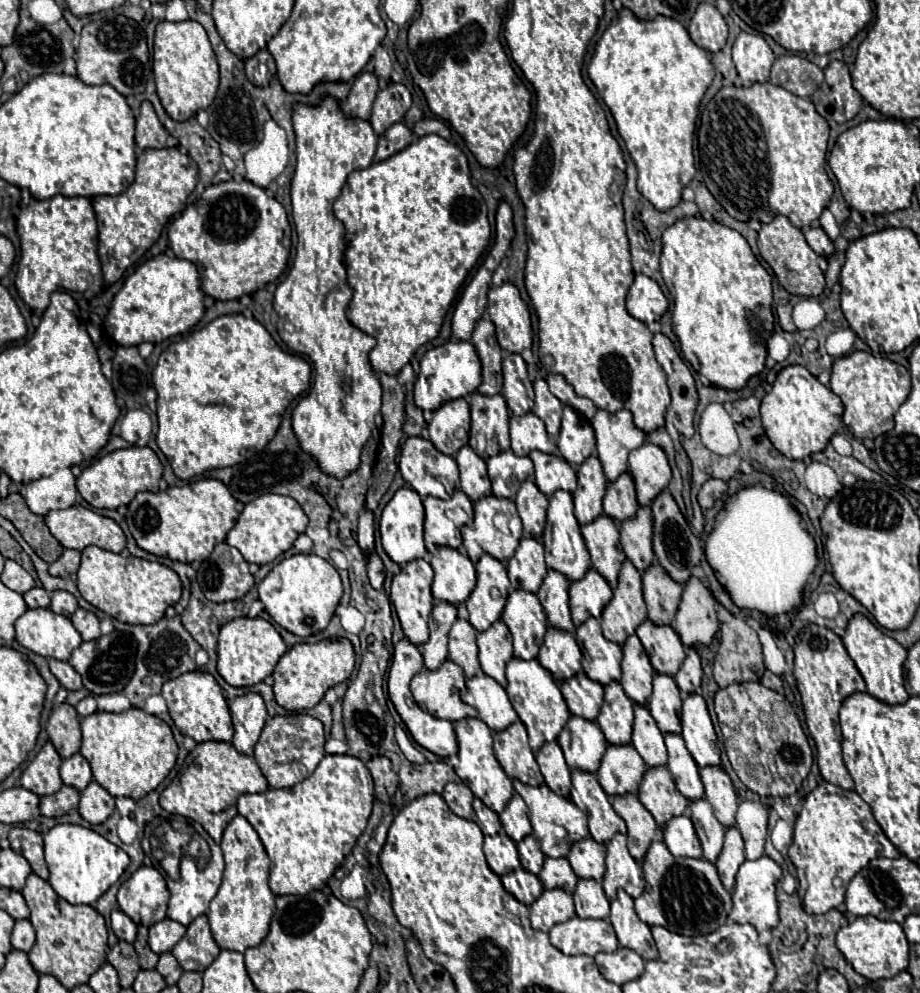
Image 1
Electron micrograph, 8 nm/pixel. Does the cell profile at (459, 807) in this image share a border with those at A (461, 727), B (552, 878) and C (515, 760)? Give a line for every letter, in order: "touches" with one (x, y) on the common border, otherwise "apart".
A: touches (468, 787)
B: apart
C: apart

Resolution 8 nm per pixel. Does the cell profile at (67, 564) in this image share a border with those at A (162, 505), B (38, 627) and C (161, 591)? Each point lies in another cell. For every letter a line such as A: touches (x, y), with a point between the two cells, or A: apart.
A: apart
B: apart
C: touches (79, 562)

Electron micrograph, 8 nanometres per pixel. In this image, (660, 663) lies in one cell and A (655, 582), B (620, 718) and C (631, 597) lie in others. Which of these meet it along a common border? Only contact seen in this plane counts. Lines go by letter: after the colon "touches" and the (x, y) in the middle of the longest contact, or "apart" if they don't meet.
A: touches (658, 623)
B: apart
C: touches (640, 624)

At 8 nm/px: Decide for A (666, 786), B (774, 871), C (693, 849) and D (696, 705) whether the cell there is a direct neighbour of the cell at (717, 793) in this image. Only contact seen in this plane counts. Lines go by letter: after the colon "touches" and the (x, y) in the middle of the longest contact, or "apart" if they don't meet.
A: apart
B: apart
C: apart
D: touches (710, 764)

